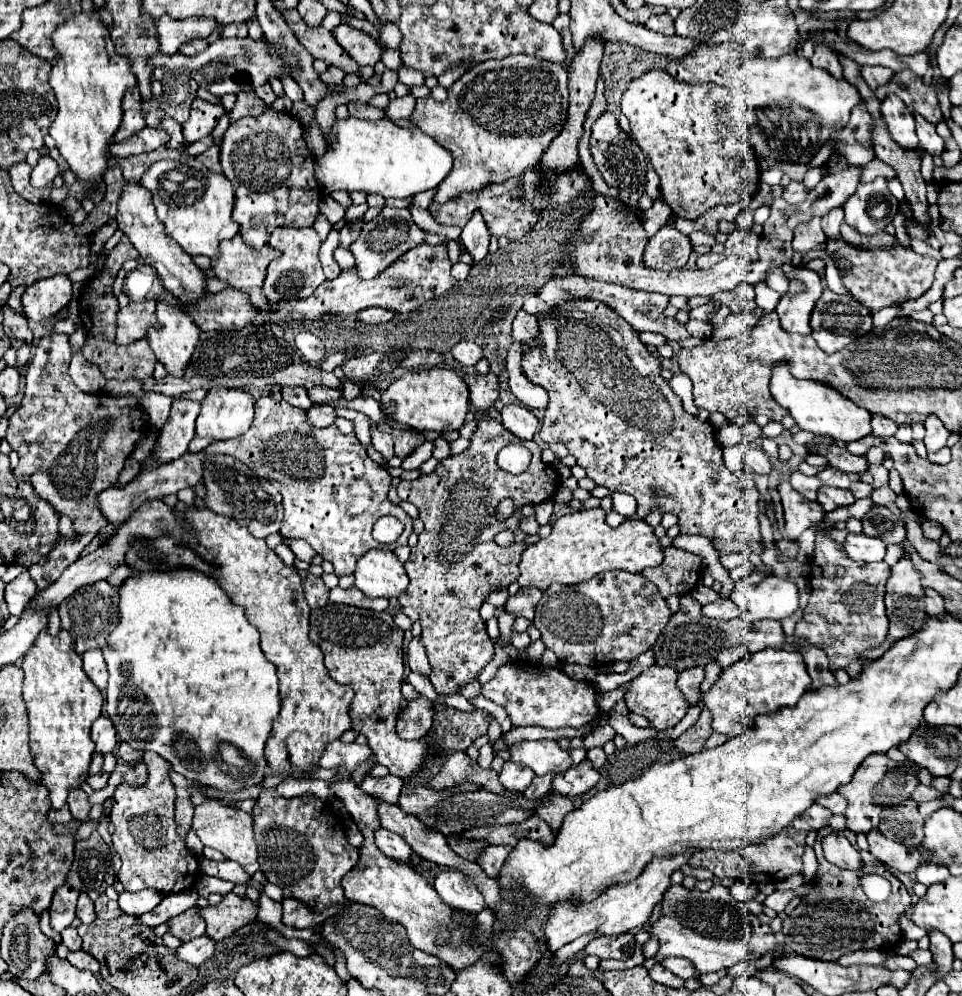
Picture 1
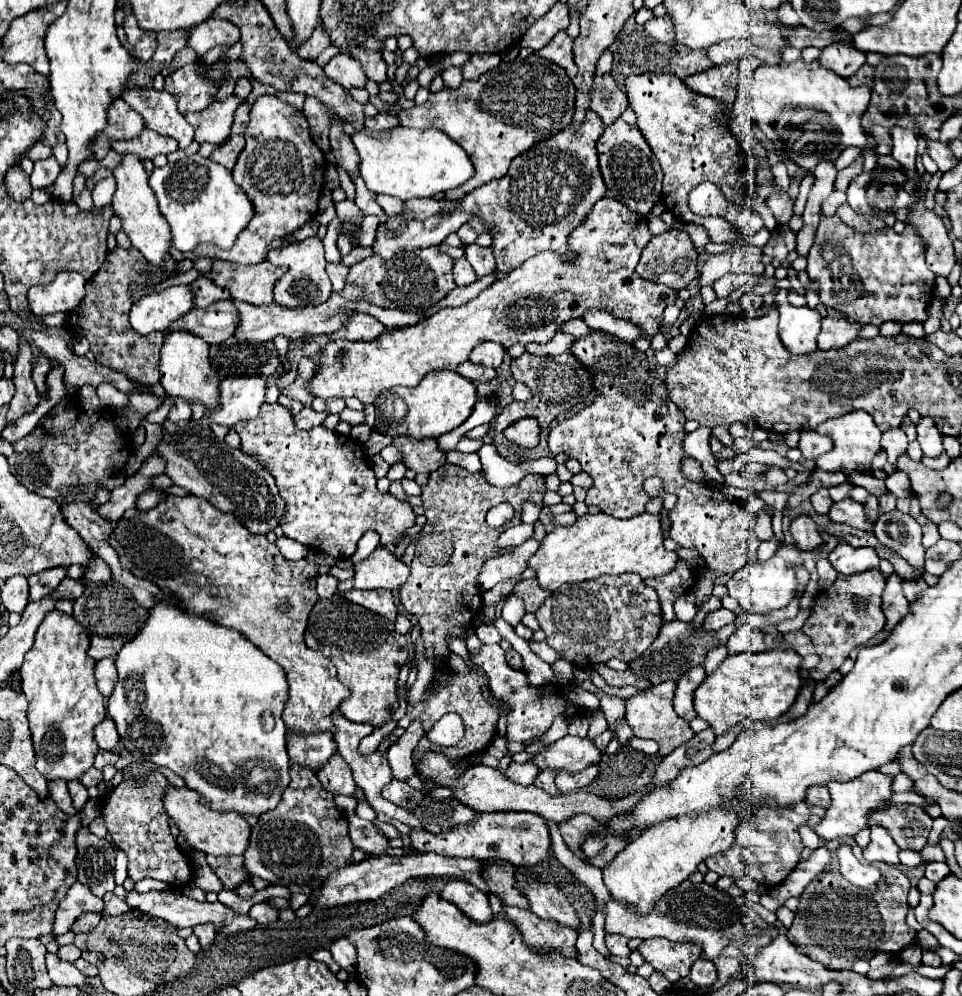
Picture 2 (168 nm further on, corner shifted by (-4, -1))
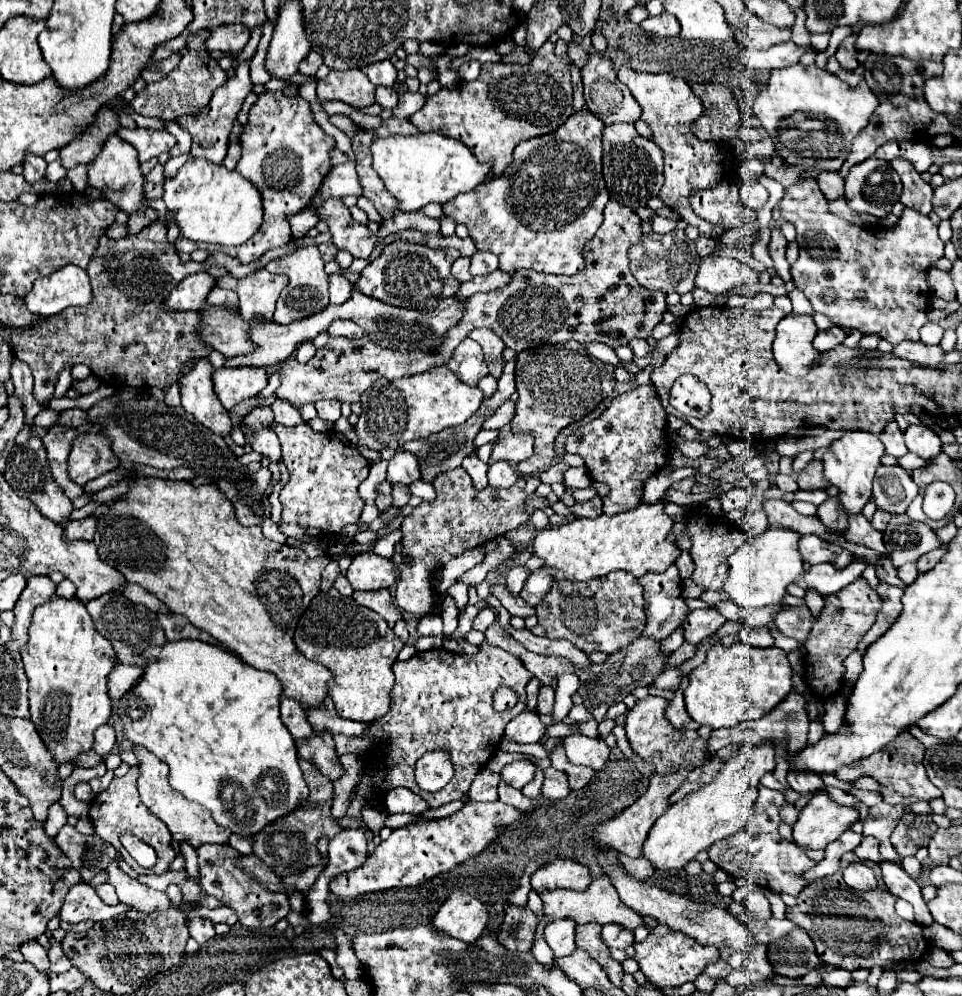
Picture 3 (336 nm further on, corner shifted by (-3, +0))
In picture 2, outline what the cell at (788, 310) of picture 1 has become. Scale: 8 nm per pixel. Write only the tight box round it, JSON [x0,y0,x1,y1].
[776,294,820,354]

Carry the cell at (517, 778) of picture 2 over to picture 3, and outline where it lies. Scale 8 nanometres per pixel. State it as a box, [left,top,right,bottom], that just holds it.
[501,761,535,789]

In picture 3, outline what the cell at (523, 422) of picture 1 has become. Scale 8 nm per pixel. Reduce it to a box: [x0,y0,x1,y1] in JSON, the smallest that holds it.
[491,427,533,463]

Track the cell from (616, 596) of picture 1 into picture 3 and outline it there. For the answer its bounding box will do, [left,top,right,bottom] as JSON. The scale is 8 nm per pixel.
[535,571,647,655]

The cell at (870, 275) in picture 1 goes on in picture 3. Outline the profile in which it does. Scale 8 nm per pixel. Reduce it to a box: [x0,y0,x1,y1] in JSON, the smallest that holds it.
[779,179,945,345]

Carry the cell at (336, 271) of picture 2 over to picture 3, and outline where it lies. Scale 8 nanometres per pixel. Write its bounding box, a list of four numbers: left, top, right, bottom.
[329,273,351,305]

